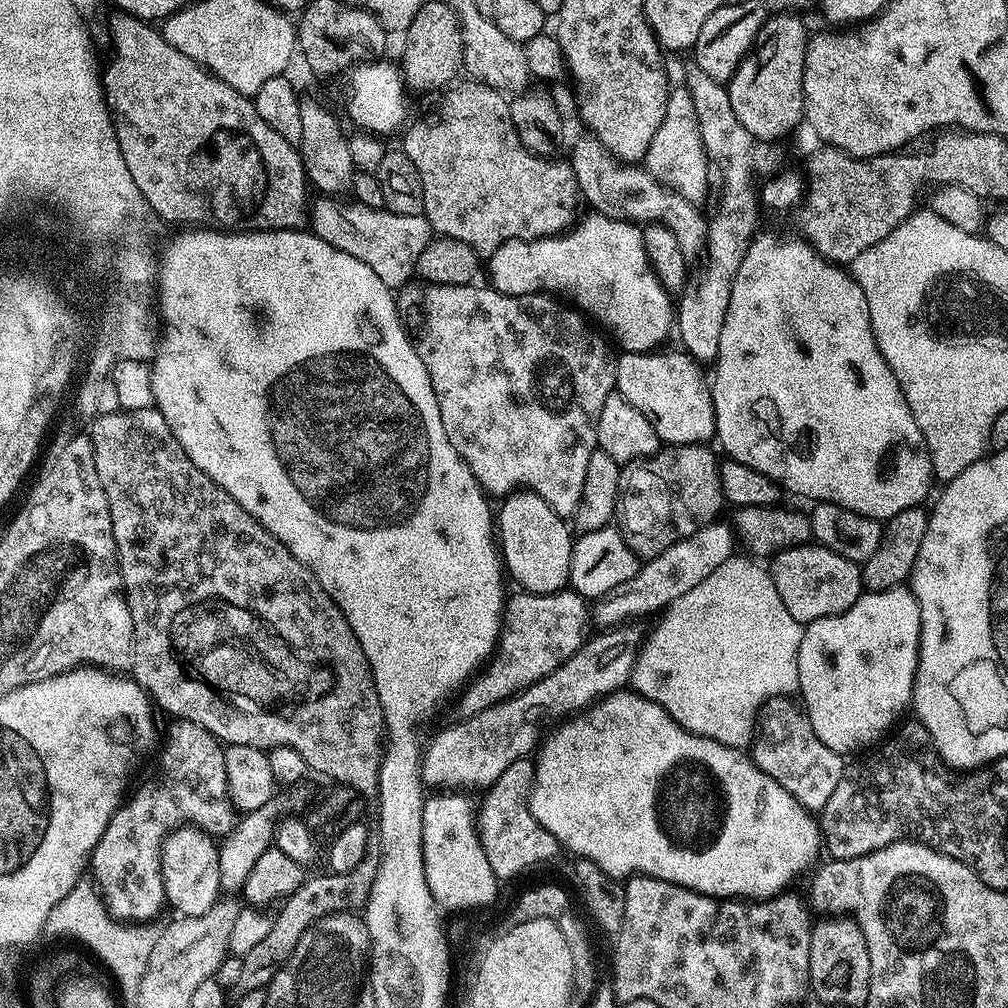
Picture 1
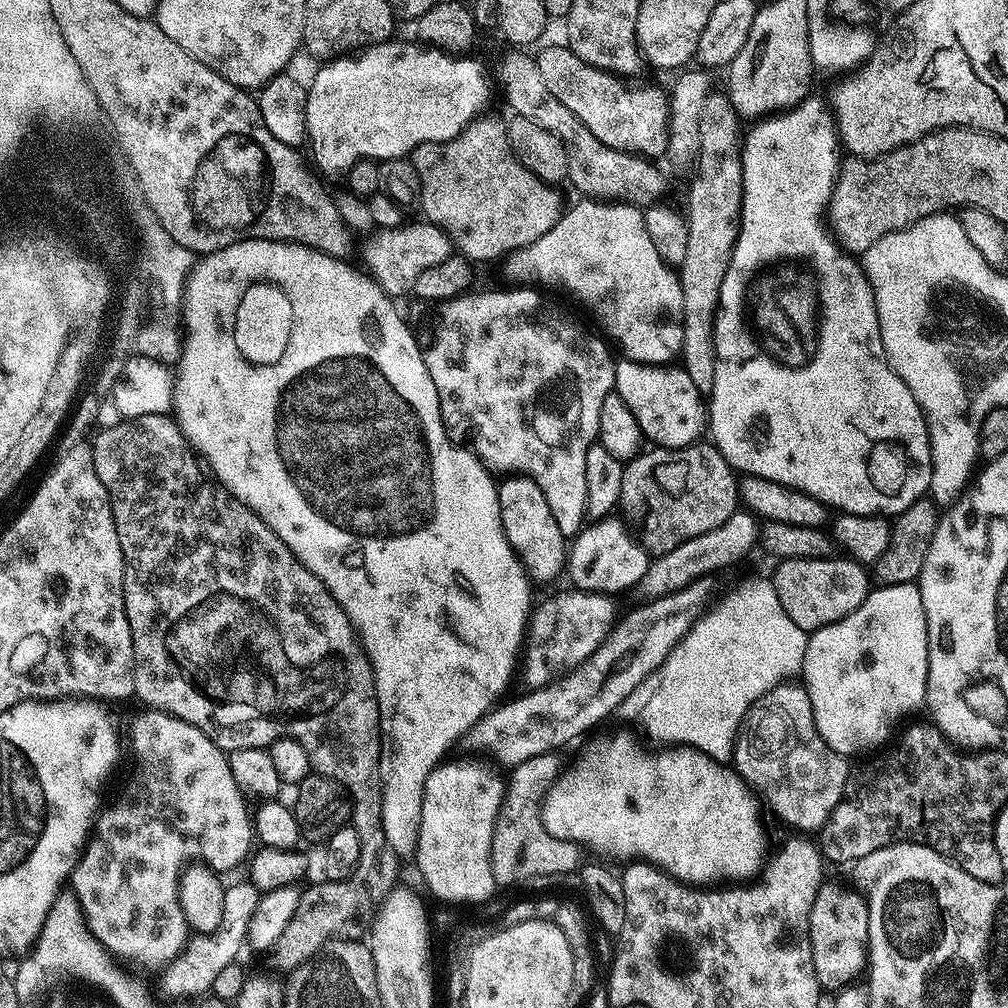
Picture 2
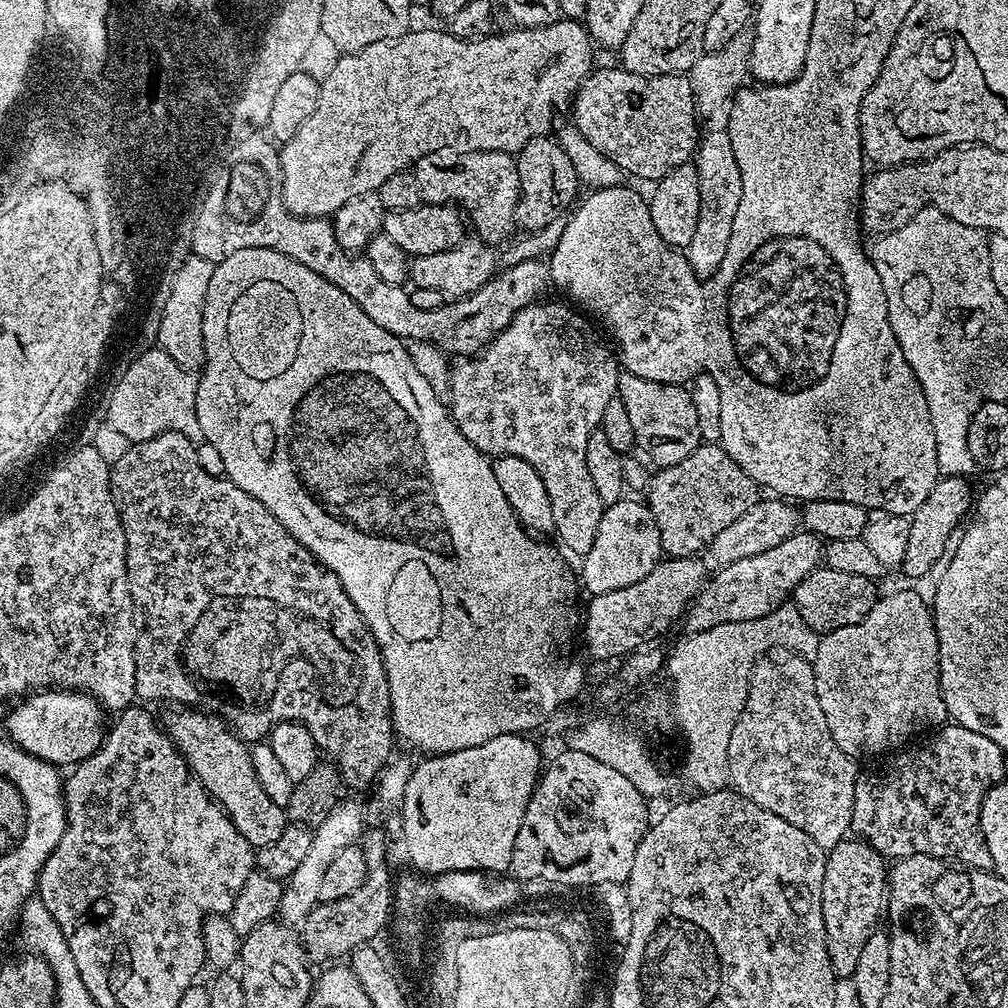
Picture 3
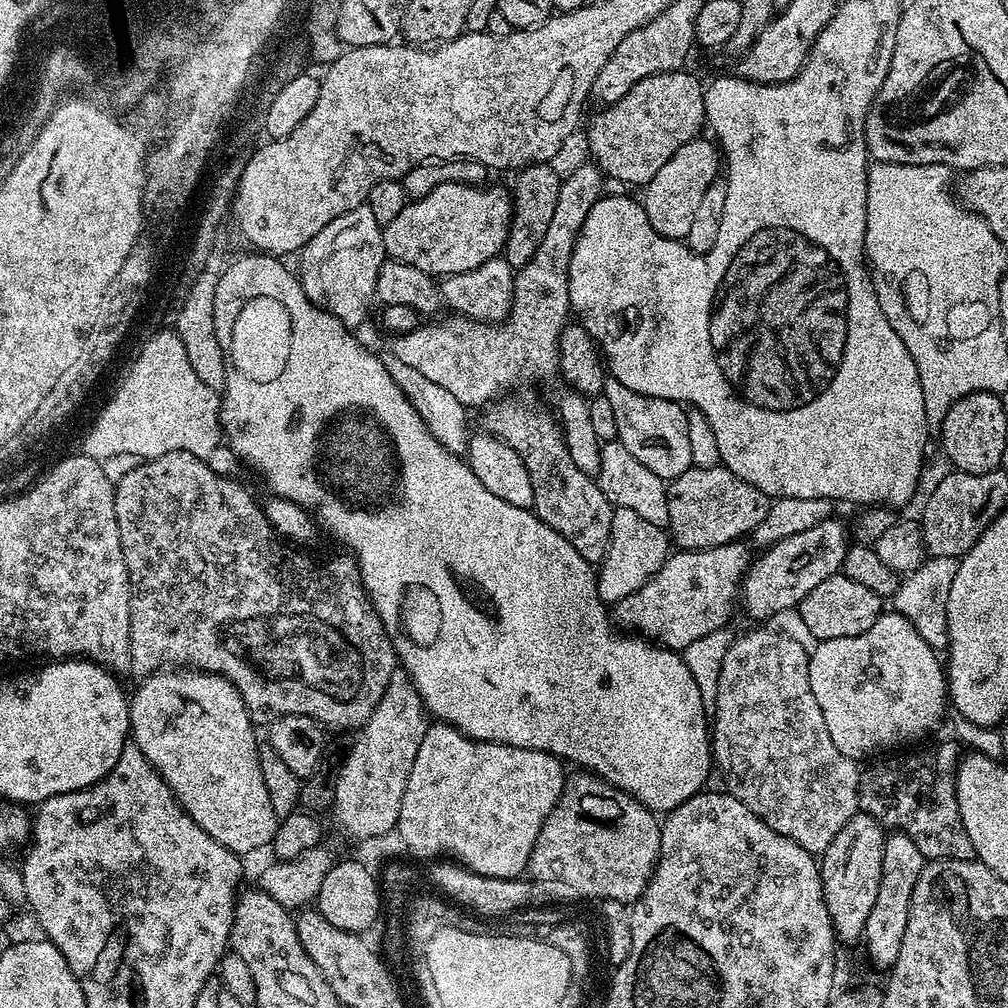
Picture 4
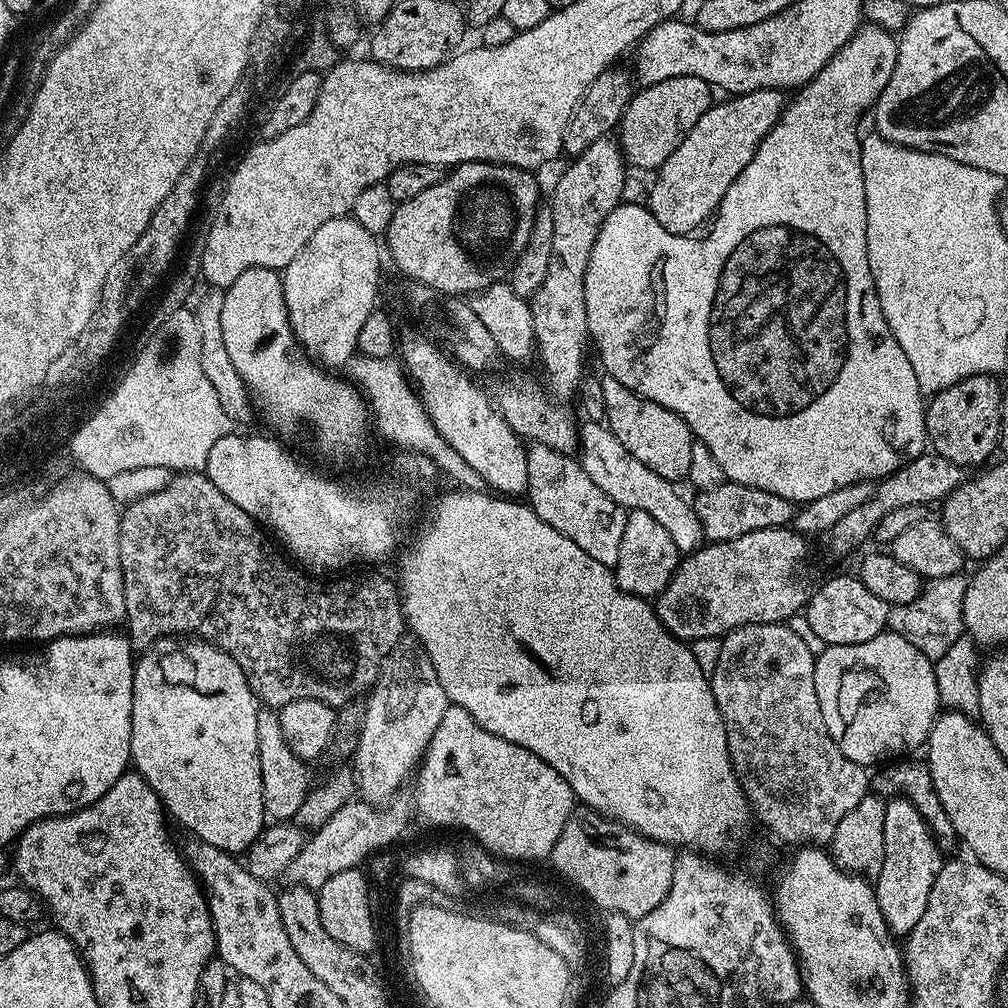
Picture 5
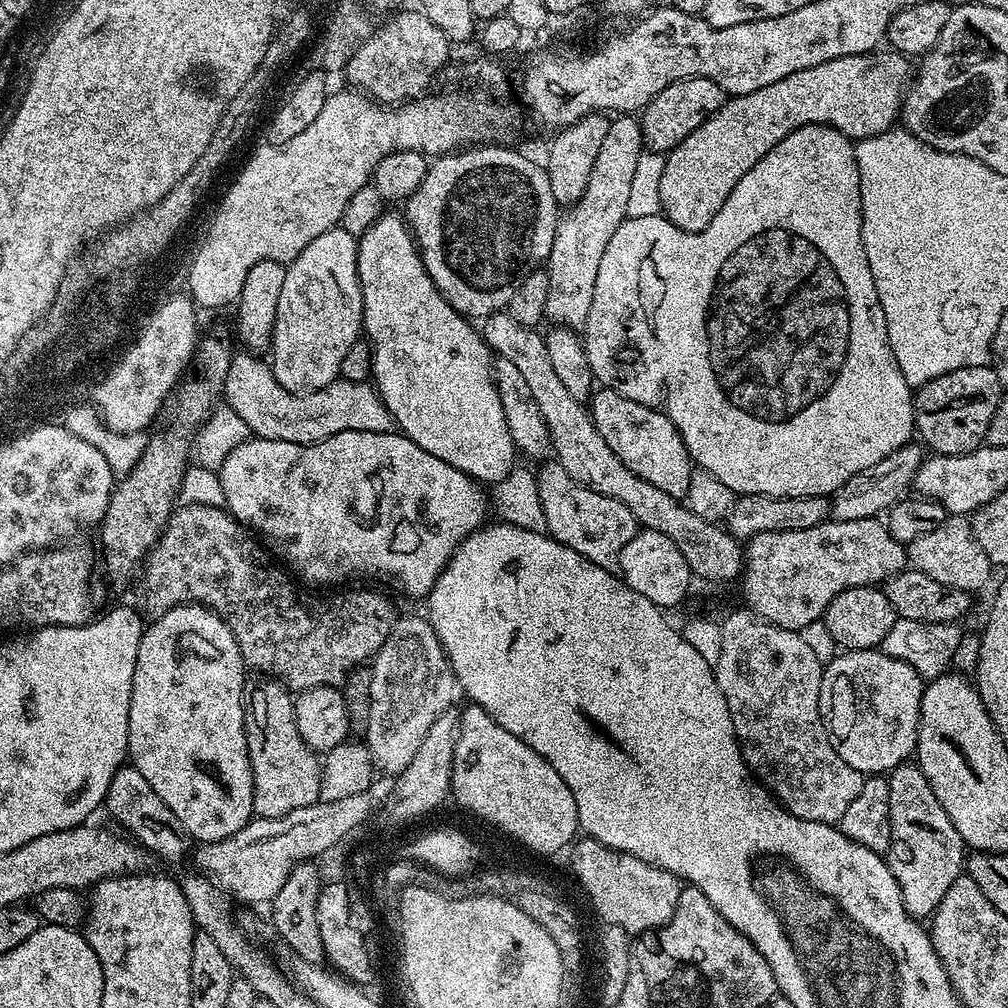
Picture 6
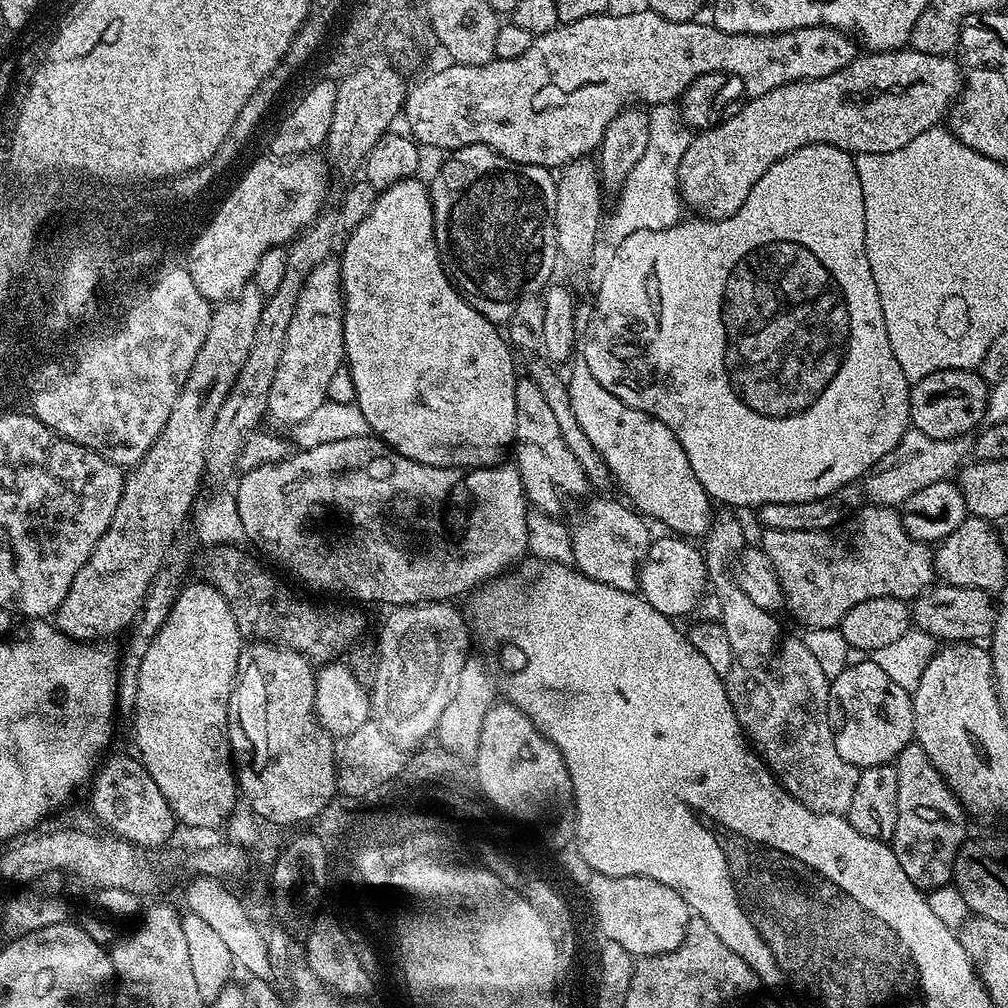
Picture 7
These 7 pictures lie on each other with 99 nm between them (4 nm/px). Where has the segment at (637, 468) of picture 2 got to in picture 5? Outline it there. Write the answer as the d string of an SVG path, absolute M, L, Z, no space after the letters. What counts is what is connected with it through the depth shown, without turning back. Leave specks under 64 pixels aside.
M725 482L716 488L705 488L697 496L700 497L694 500L696 516L702 522L705 537L712 542L738 538L742 534L750 534L750 530L782 528L794 520L792 501L766 490Z

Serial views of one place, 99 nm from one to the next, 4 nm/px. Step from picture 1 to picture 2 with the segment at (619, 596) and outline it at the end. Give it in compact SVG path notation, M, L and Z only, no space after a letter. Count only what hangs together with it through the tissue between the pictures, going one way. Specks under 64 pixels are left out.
M737 510L718 526L718 530L710 530L706 534L698 534L698 538L690 538L682 542L682 546L674 546L666 554L655 557L649 563L646 574L641 578L639 587L644 588L645 597L655 598L665 596L671 592L682 590L690 586L703 576L716 576L723 568L744 560L752 552L752 547L757 547L762 536L762 524L756 516L747 510Z

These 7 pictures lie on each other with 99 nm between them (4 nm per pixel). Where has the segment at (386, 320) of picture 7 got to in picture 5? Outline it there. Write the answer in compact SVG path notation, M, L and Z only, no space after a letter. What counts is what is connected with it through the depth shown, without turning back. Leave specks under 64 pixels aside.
M419 339L405 344L403 341L402 365L438 434L468 466L482 474L489 489L500 494L523 493L528 487L528 453L516 431L505 422L499 407L493 401L491 404L487 394L472 381L475 379L439 344Z

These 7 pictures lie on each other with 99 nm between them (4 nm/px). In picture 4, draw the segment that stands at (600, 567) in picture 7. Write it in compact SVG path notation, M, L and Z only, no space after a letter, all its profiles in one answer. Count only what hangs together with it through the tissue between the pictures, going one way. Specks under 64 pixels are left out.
M501 398L491 401L483 409L484 424L483 431L489 432L492 436L497 436L506 446L510 446L522 458L526 470L530 474L530 482L534 486L534 502L532 508L546 526L558 530L582 558L589 560L594 566L599 565L604 559L604 551L608 548L610 540L610 522L614 505L602 494L599 484L593 477L582 474L578 466L574 466L574 458L570 458L570 450L564 441L564 429L560 427L557 417L553 415L547 407L539 408L536 404L527 404L524 400L508 400L512 398Z

